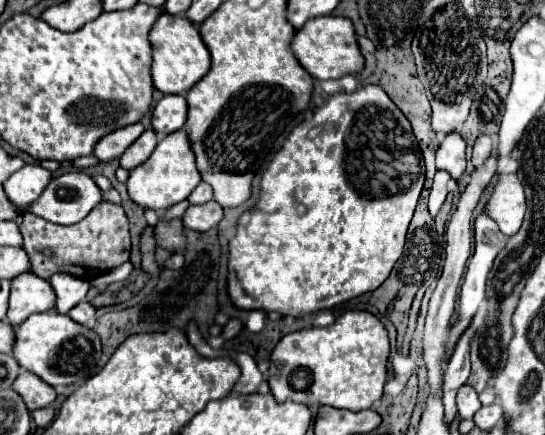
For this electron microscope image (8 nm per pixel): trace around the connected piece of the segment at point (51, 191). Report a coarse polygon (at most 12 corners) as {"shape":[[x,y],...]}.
{"shape":[[91,176],[53,178],[27,212],[81,222],[103,194]]}

